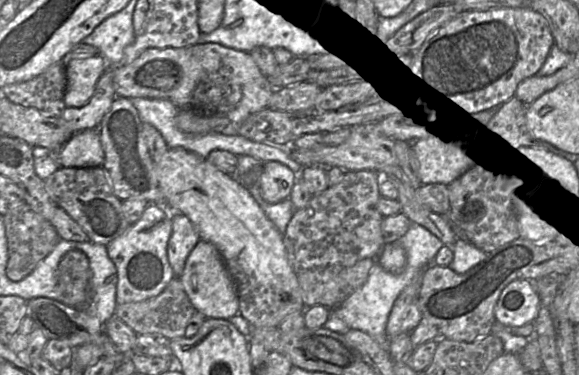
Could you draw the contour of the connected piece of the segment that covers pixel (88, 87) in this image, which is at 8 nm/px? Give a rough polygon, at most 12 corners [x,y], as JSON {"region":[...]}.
{"region":[[101,54],[67,58],[66,107],[81,108],[107,68]]}

